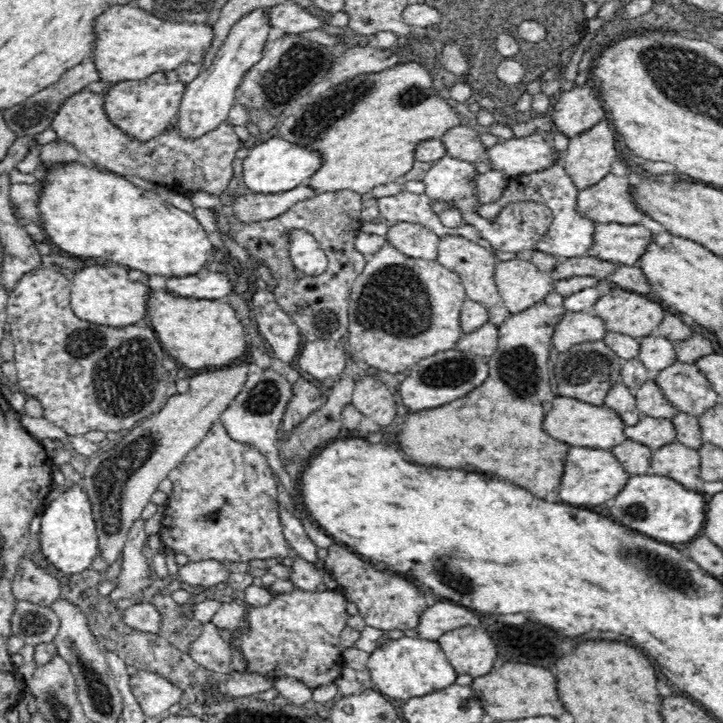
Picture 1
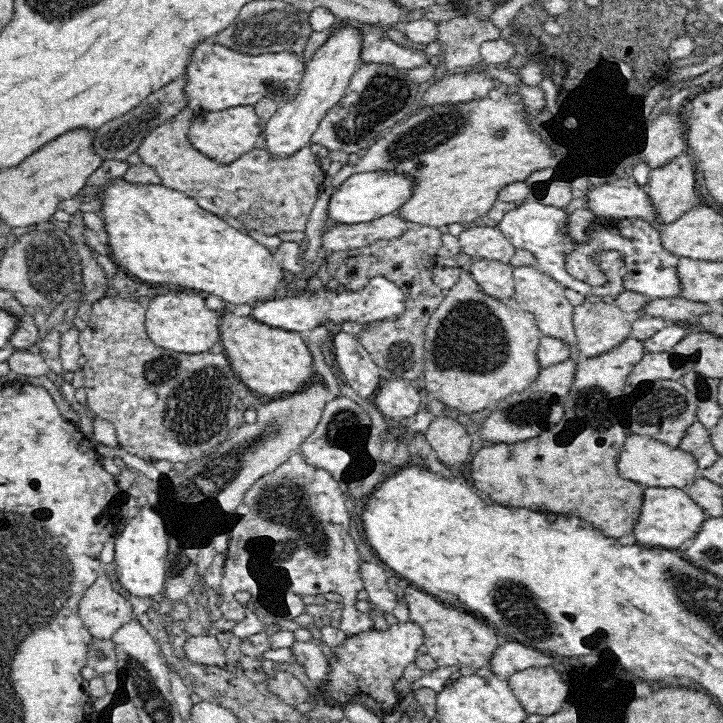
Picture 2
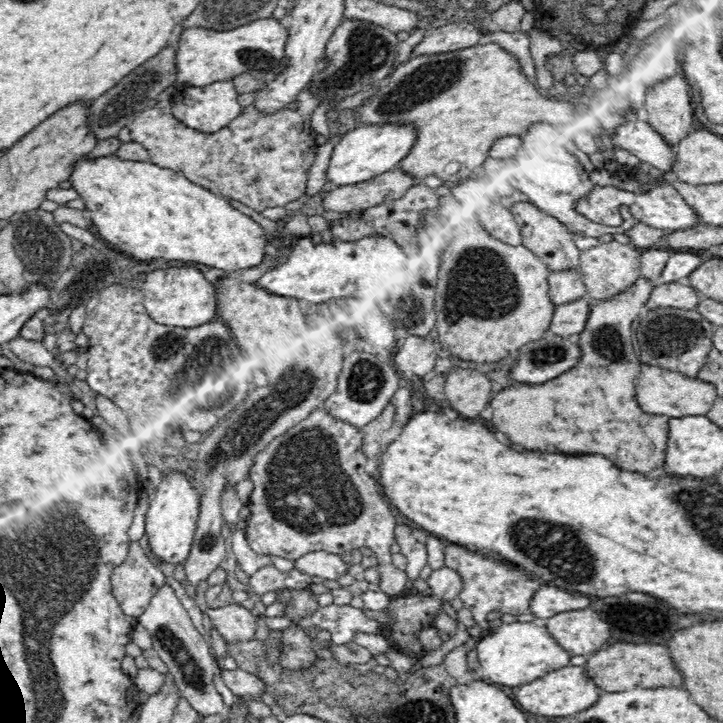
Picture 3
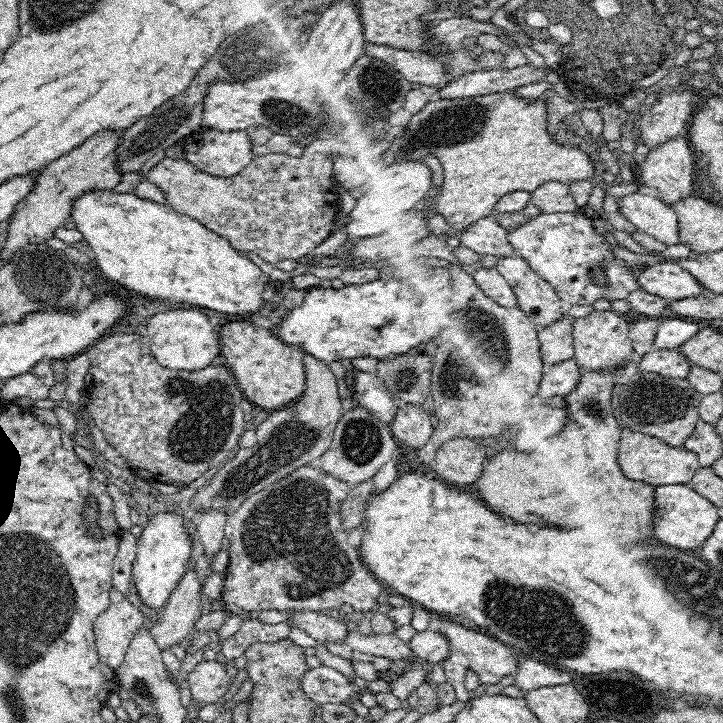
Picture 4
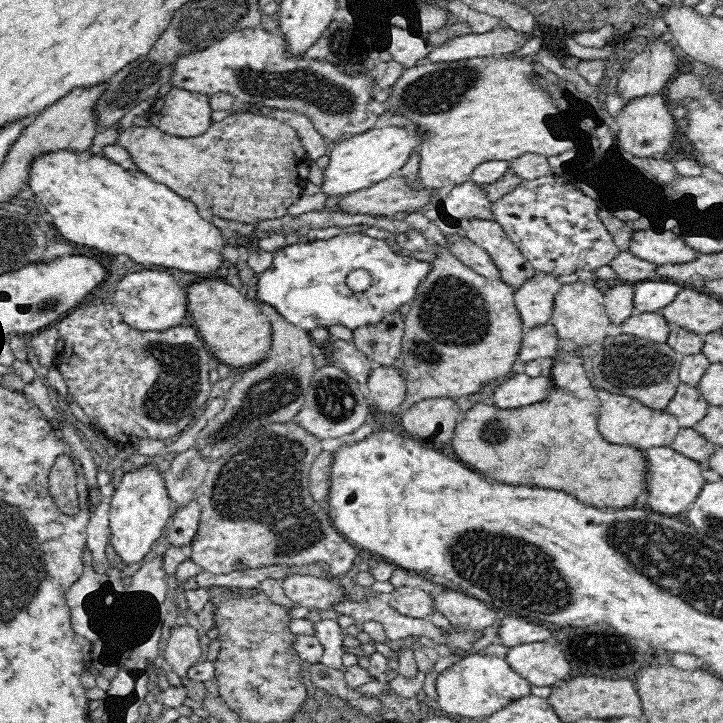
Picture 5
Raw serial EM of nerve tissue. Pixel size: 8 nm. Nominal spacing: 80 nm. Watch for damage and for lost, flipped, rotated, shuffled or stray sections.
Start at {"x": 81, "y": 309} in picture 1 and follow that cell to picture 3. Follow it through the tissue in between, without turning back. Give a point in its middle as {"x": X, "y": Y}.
{"x": 181, "y": 298}

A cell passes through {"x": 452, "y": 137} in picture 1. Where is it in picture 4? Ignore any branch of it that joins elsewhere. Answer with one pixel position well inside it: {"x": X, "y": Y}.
{"x": 551, "y": 197}

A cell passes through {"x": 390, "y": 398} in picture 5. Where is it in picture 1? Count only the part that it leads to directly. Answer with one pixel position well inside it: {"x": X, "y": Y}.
{"x": 321, "y": 359}

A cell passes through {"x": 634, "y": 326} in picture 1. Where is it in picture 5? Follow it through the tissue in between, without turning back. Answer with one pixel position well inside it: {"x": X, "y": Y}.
{"x": 695, "y": 310}

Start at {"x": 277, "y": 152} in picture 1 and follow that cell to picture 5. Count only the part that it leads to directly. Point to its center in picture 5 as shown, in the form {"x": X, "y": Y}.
{"x": 363, "y": 160}

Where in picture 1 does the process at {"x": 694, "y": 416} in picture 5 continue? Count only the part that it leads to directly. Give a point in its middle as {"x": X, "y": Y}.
{"x": 621, "y": 398}

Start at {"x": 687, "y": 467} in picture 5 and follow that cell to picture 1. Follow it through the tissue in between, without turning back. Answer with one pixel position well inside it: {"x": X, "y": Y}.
{"x": 593, "y": 477}

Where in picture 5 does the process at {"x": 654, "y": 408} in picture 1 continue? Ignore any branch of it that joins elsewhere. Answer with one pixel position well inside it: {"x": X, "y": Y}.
{"x": 721, "y": 384}

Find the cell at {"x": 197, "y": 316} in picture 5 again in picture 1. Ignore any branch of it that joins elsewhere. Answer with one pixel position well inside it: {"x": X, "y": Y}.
{"x": 202, "y": 334}

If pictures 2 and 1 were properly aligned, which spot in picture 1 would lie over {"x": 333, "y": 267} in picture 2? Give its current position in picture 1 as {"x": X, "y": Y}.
{"x": 256, "y": 232}

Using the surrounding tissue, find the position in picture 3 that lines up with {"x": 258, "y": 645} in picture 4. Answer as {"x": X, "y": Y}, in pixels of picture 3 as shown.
{"x": 278, "y": 587}

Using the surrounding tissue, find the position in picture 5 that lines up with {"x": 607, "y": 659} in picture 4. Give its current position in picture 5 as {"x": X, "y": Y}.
{"x": 583, "y": 614}

